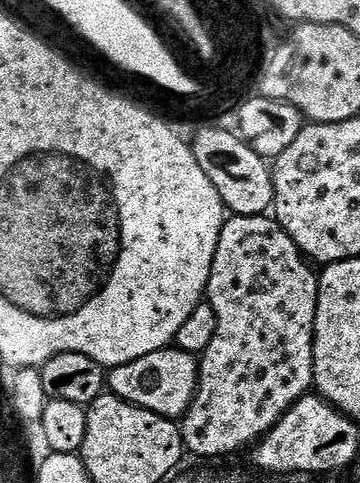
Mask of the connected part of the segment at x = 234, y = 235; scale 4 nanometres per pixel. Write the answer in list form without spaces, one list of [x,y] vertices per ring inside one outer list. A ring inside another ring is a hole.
[[[232,215],[225,218],[224,228],[218,237],[218,249],[214,253],[214,265],[210,269],[210,281],[206,292],[206,301],[214,309],[216,328],[214,338],[210,345],[206,345],[204,354],[199,356],[198,366],[200,368],[200,379],[196,382],[196,392],[188,412],[182,416],[182,430],[184,433],[184,445],[189,452],[192,451],[200,459],[216,459],[219,455],[232,455],[235,451],[251,448],[260,442],[262,436],[278,421],[287,411],[298,402],[302,396],[313,390],[312,374],[314,373],[314,325],[316,324],[316,298],[320,292],[317,272],[311,271],[309,260],[305,258],[296,242],[280,228],[275,218],[268,215]]]

